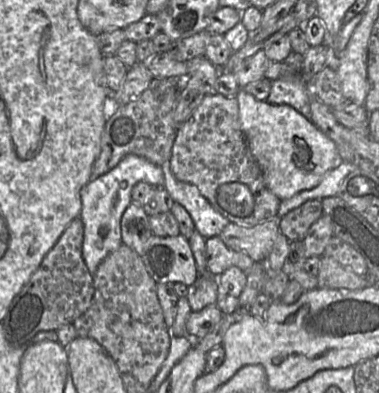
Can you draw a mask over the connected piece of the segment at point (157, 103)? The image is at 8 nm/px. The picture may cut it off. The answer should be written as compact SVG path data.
M153 78L149 87L139 96L125 105L116 104L114 114L106 121L101 138L101 150L92 167L92 179L106 174L128 154L135 154L150 162L162 166L171 158L172 146L177 135L178 126L174 120L175 109L181 90L181 84L185 79L177 78Z

